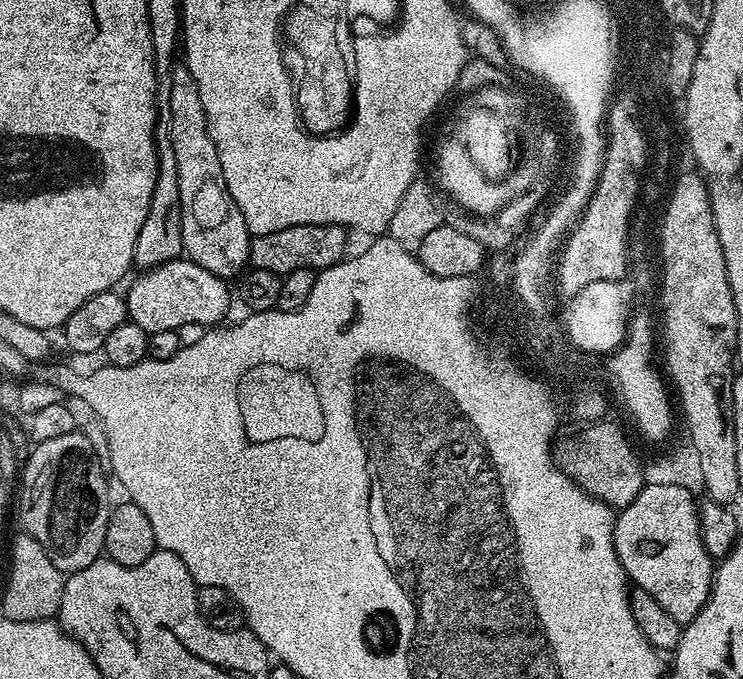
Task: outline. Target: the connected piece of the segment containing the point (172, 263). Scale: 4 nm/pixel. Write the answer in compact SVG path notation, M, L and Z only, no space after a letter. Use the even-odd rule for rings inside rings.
M190 259L167 260L165 264L159 264L157 268L149 268L139 273L140 277L129 286L126 291L126 303L128 306L128 320L139 326L144 332L157 332L158 330L185 330L191 324L208 324L204 326L216 326L228 312L234 296L228 293L228 288L221 277L210 274L202 266L198 266Z

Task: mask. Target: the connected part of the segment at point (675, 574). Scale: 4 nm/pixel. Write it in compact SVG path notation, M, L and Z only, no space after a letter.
M645 483L643 490L625 508L619 509L616 516L616 529L612 541L616 547L618 558L629 581L639 591L650 594L674 614L674 618L682 626L688 624L702 610L712 593L714 579L714 557L706 550L700 537L700 514L697 501L692 501L693 493L682 486L652 485Z

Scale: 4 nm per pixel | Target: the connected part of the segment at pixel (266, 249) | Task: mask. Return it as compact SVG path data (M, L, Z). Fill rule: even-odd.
M297 222L286 230L274 230L265 236L252 236L250 240L250 264L258 270L277 272L280 277L299 268L331 268L345 259L349 229L340 222Z

